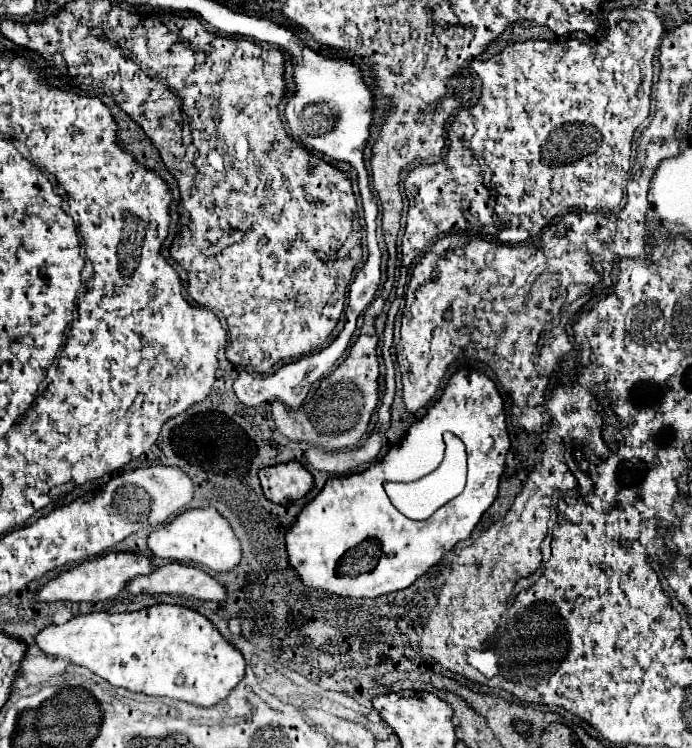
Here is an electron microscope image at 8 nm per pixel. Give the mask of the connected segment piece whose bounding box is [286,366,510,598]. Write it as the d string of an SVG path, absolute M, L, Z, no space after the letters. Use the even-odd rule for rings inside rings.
M466 366L460 368L448 380L440 400L426 412L422 420L414 422L408 428L408 434L398 444L394 444L378 464L372 464L364 472L330 478L324 490L310 504L302 508L296 524L286 534L290 564L294 564L294 570L300 574L304 586L328 590L338 596L376 598L382 594L408 588L414 580L426 574L428 568L434 566L448 550L452 550L460 540L470 538L474 526L478 524L482 514L492 506L492 502L498 496L498 484L504 472L508 448L510 448L510 436L508 436L508 426L506 426L506 410L504 410L504 400L496 384L478 370L472 370ZM446 430L454 432L466 444L468 484L464 492L460 494L460 498L436 510L436 514L432 514L428 520L422 520L422 522L408 520L394 506L390 506L390 500L382 484L388 480L412 482L412 480L422 478L424 474L430 474L430 470L436 470L442 460L442 434Z

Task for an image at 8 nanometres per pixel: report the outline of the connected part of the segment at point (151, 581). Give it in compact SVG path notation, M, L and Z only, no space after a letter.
M178 562L156 568L148 576L134 578L134 582L126 586L126 590L132 594L164 592L164 594L184 594L198 600L214 600L214 602L226 600L226 586L222 586L220 580L216 580L214 576L210 576L200 568L184 566Z

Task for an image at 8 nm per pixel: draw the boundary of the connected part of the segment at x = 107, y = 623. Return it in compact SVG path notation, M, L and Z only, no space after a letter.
M154 604L138 612L128 614L80 614L62 626L48 626L36 636L36 644L42 652L54 658L68 658L78 666L92 670L94 674L106 678L110 684L126 688L130 692L166 696L174 700L184 700L202 708L216 706L222 702L244 678L244 658L238 648L234 648L218 628L200 612L184 606Z

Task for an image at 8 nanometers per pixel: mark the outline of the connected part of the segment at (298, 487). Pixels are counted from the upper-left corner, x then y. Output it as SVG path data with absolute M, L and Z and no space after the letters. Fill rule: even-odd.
M300 462L262 468L260 482L264 496L276 504L288 504L300 500L314 488L312 474Z

